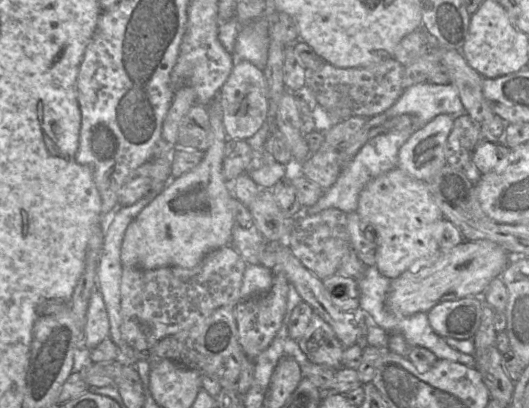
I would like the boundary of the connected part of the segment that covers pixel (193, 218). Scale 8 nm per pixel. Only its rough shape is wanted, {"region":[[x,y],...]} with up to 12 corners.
{"region":[[217,97],[202,161],[128,226],[123,267],[196,267],[229,245]]}

